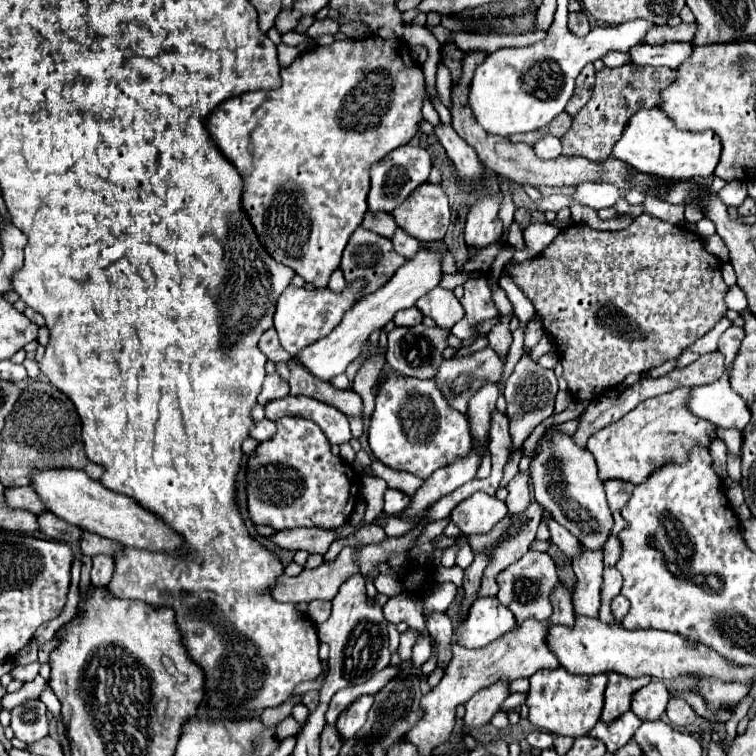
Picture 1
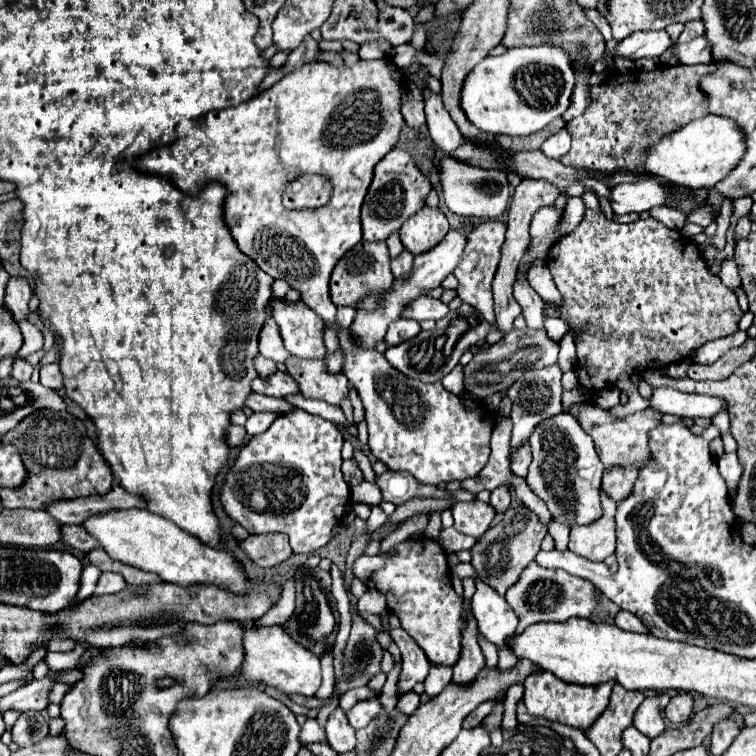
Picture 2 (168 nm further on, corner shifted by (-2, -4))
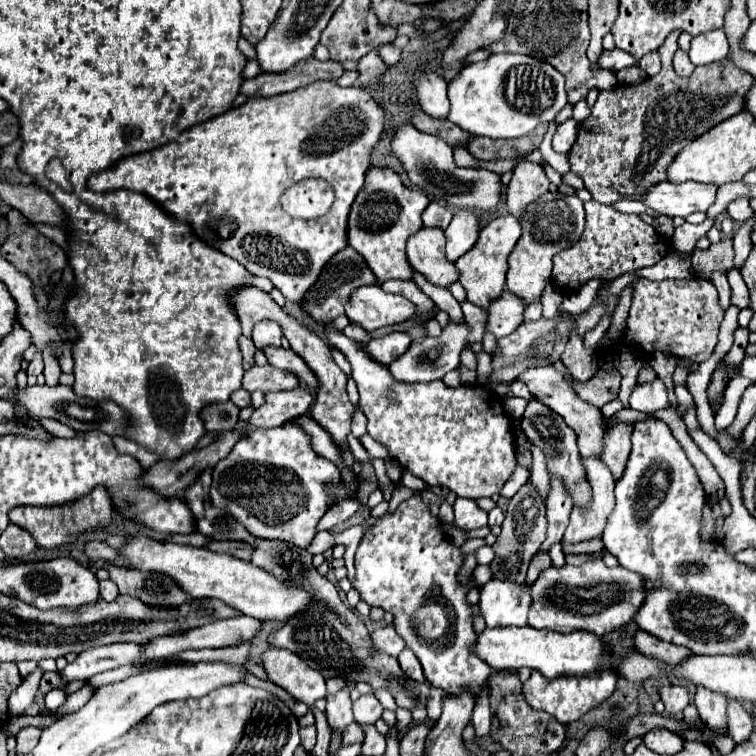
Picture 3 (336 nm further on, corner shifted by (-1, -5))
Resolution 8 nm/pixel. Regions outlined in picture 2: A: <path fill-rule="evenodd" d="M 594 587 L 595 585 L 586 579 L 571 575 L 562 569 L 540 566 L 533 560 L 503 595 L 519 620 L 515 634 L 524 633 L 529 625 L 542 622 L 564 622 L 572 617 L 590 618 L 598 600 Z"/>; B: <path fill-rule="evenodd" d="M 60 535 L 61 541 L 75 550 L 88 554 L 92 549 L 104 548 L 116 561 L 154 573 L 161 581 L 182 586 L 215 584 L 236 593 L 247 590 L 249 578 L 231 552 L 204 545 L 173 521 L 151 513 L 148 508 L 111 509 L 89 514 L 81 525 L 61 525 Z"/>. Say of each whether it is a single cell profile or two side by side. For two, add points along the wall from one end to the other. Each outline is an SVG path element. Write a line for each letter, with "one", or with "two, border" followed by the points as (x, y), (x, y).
A: one
B: two, border (81, 523), (91, 535), (101, 547)

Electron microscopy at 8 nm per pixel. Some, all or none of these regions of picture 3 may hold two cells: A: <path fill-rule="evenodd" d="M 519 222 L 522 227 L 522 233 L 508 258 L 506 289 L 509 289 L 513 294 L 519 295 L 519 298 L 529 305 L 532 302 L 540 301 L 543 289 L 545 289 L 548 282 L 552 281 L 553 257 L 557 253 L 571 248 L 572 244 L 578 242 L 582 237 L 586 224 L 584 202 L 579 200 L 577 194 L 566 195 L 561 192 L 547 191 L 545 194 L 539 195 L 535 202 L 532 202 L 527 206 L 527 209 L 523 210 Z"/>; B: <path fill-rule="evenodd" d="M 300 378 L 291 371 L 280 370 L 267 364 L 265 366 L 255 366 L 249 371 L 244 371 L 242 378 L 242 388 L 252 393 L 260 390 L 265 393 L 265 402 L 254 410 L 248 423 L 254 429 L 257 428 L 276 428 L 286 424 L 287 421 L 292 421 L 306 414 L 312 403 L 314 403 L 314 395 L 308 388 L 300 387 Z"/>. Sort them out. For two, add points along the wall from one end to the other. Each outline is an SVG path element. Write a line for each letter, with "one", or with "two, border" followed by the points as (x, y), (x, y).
A: one
B: two, border (300, 387), (267, 390), (264, 392)

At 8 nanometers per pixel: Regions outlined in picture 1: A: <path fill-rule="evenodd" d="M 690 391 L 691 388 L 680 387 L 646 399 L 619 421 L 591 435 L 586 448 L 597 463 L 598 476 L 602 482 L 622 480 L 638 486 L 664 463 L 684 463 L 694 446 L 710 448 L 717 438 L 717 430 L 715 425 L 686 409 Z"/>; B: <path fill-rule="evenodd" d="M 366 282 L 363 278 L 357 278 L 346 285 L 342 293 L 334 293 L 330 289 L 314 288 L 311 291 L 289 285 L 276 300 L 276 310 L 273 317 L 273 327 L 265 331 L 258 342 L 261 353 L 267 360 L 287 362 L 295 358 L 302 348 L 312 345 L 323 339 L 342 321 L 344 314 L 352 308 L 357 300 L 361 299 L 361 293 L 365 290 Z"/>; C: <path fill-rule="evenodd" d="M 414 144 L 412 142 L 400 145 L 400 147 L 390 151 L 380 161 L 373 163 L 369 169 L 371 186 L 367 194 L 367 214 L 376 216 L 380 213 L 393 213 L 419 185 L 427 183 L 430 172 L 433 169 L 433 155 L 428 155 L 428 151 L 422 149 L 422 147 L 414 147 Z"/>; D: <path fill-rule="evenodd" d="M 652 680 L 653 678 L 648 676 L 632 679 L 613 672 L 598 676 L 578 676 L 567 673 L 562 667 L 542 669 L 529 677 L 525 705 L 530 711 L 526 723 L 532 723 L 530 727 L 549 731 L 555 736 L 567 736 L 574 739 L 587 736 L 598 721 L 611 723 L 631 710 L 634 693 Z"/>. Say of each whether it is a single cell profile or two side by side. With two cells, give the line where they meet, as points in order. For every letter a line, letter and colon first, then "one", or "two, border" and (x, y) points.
A: one
B: two, border (273, 325), (279, 344), (293, 357)
C: one
D: two, border (607, 674), (607, 683), (604, 689), (603, 706), (599, 720)

